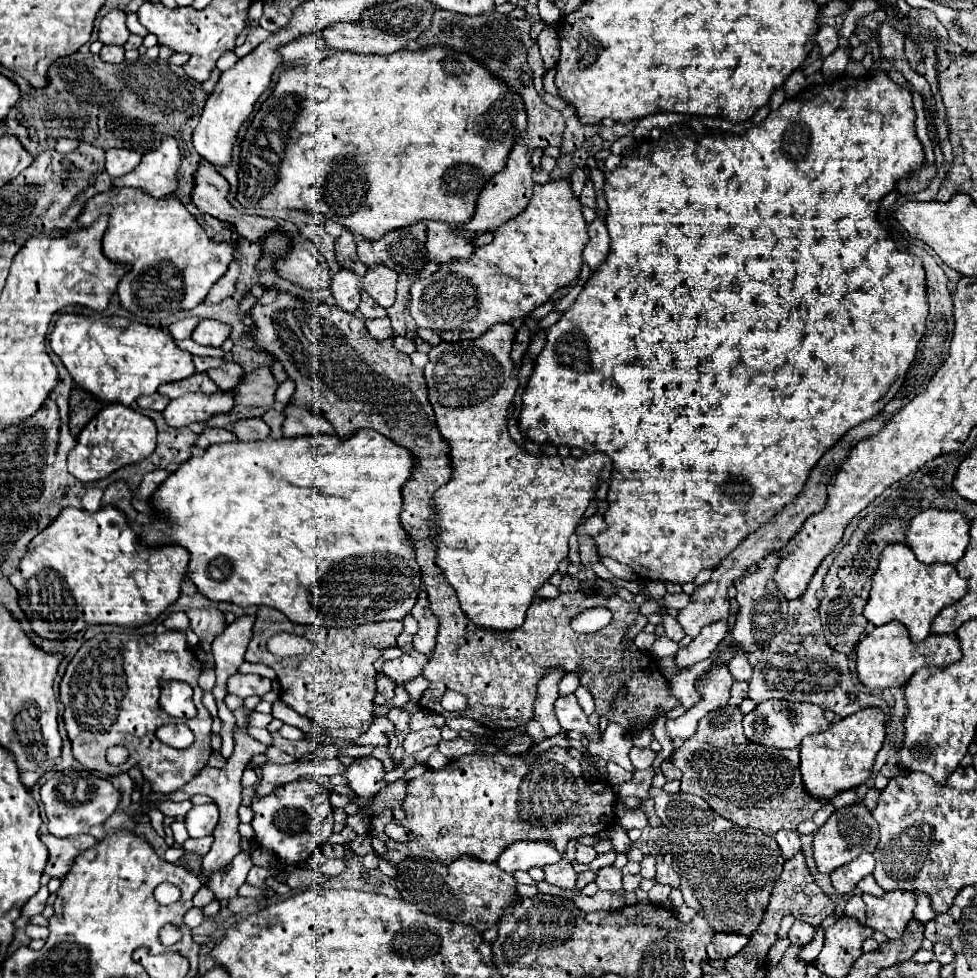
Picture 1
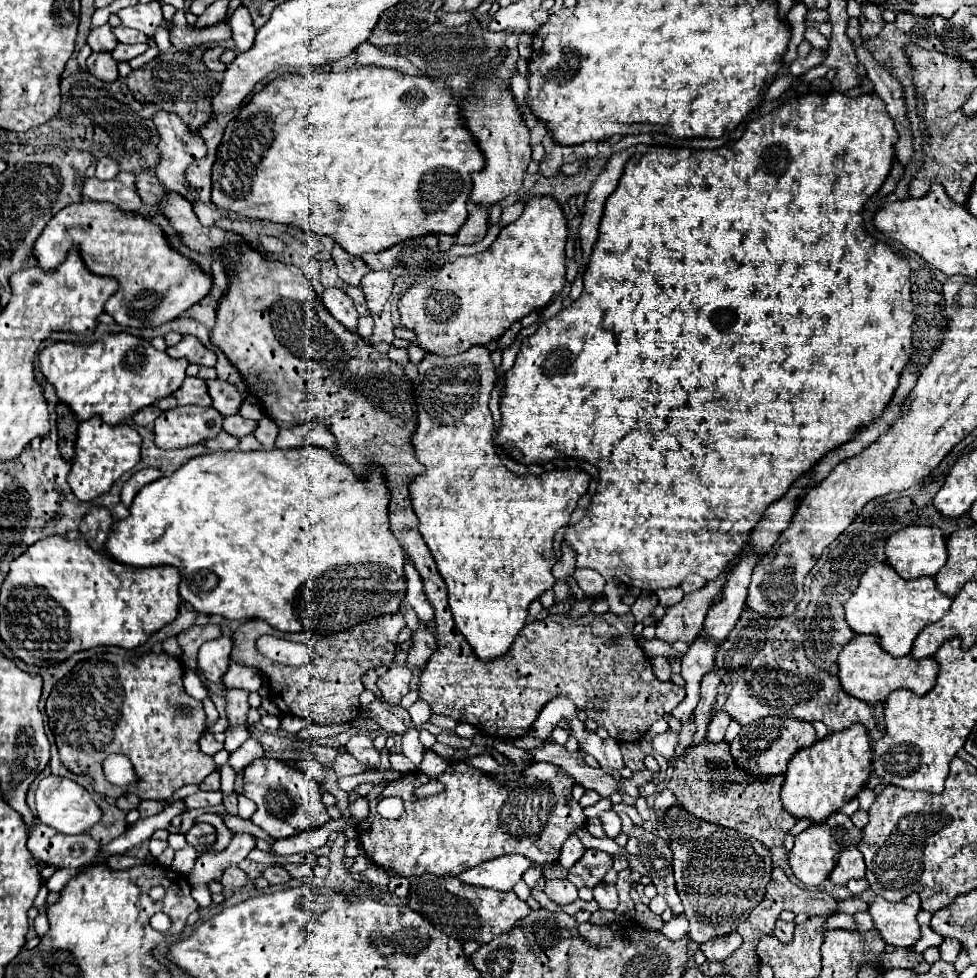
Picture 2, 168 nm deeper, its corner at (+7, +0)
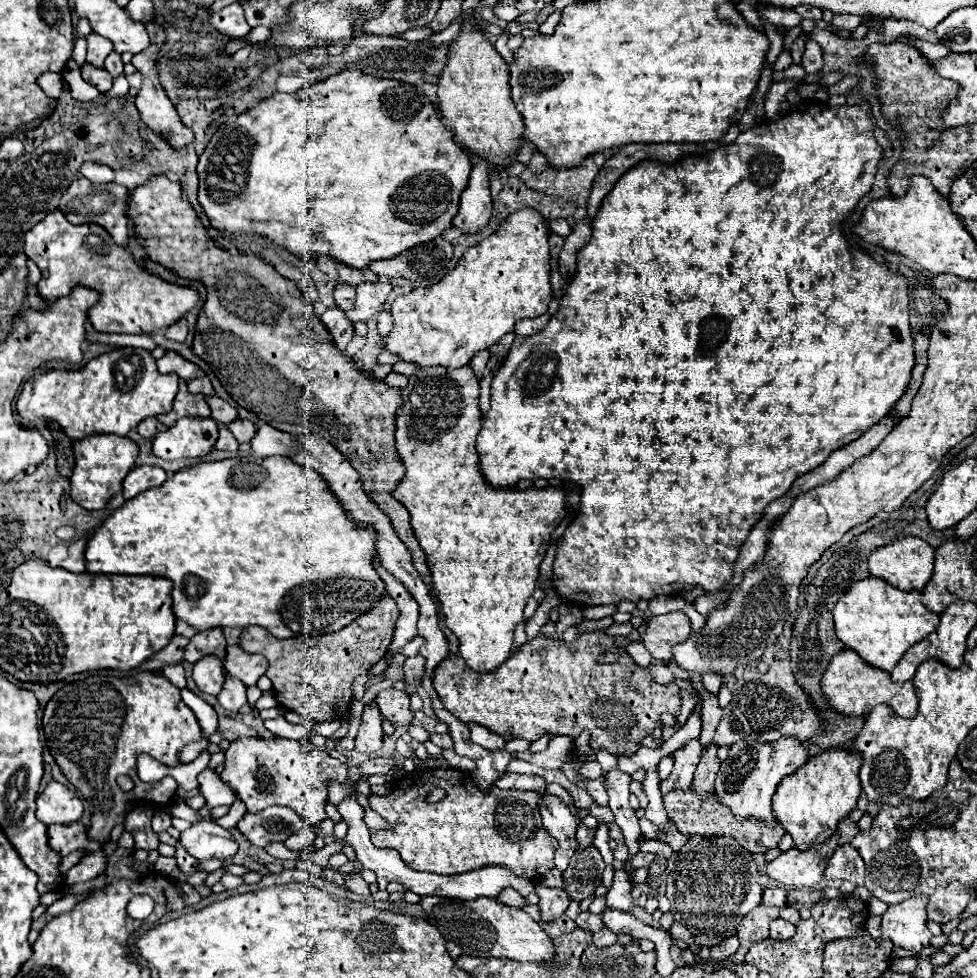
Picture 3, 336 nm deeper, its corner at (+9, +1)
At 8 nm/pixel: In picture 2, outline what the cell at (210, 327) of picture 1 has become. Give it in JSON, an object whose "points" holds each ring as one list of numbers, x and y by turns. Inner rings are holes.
{"points":[[184,336,176,346,168,348,166,354,170,358,186,358,190,364,198,364,198,366,214,366,216,364,214,352,210,352,208,348,204,348,192,336]]}

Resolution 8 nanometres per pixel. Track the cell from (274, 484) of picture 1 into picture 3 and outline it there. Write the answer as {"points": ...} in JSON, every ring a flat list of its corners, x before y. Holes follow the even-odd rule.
{"points":[[272,455,272,457,234,457,224,461,202,461,198,465,186,467,176,471,172,477,164,481,164,485,158,485,156,489,148,489,148,493,140,493,140,497,134,497,132,501,126,501,120,509,110,515,104,525,92,535,92,539,86,545,86,571,92,573,132,573,132,575,162,575,166,579,172,579,172,599,174,599,174,615,188,625,192,625,196,631,204,631,210,627,248,627,248,625,260,625,266,627,274,637,288,639,288,637,318,637,326,633,334,633,338,629,344,629,354,619,364,615,368,609,372,609,384,595,386,585,380,579,378,571,374,569,374,557,376,557,376,531,372,527,360,527,340,505,340,501,330,491,328,483,320,477,320,473,302,467,300,463,292,461,290,457]]}

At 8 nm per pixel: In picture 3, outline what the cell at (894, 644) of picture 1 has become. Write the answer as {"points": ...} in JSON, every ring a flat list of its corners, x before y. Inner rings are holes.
{"points":[[842,649,832,657,832,661,828,663,828,669,822,677,822,691,824,691,824,697,828,699,830,707,842,715,866,715,878,703,886,703,886,705,894,707,894,711,906,719,914,717,918,711,918,695,916,695,918,691,916,691,914,679,896,683,896,681,892,681,888,671,868,665,854,649]]}

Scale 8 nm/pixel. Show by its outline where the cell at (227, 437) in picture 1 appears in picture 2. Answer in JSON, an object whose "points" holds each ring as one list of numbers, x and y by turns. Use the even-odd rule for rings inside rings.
{"points":[[220,432,214,440,208,440,206,442,206,446,212,450,212,452,220,452,220,450,234,450,234,448,238,448,238,438,234,438,234,436,230,436,230,434,226,434,226,432]]}

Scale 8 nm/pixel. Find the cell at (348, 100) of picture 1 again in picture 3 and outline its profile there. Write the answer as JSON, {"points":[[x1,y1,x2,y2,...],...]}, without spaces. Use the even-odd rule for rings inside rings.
{"points":[[342,71,324,81,308,85,296,93,274,93,270,99,260,101,256,107,240,113,232,125,220,125,214,133,212,141,200,155,198,163,198,201,204,213,210,219,210,225,228,231,228,233,260,233,270,237,272,241,284,245,288,251,300,257,316,257,330,255,336,261,342,261,350,267,364,269,368,263,376,259,388,259,412,245,428,243,442,235,452,225,454,215,458,213,460,193,468,185,472,163,468,153,454,141,454,135,440,121,440,111,434,103,428,101,426,95,416,93,416,87,396,79,380,79,366,75,362,71]]}

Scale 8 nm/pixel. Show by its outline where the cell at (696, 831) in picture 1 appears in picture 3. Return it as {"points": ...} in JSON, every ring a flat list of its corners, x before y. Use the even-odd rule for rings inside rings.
{"points":[[690,835,688,843,674,853,672,861,666,869,666,897,672,905,672,915,676,921,684,923,694,937,704,945,720,945,720,941,728,939,730,935,736,935,736,927,740,925,742,917,750,913,756,905,762,901,762,887,758,883,760,871,752,857,752,853,734,837,702,837,702,835]]}

